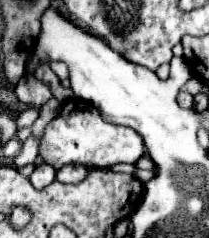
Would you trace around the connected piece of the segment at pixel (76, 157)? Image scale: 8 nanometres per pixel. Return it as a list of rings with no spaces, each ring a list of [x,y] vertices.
[[[70,99],[62,103],[58,115],[46,125],[46,133],[40,143],[40,157],[56,169],[68,163],[82,163],[94,169],[110,169],[116,163],[136,163],[142,155],[144,141],[134,129],[106,123],[98,109],[82,99]]]

